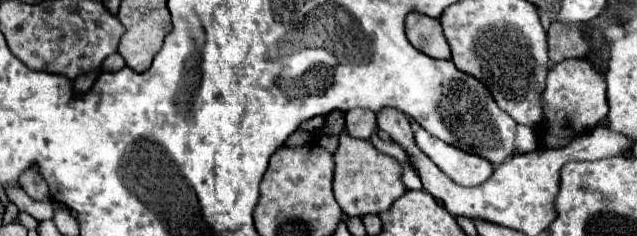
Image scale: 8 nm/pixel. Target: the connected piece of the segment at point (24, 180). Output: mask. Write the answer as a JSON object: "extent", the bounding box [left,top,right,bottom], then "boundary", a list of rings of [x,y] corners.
{"extent":[20,168,50,200],"boundary":[[[28,168],[26,172],[22,172],[20,176],[20,186],[26,190],[26,194],[34,200],[48,200],[50,198],[50,192],[48,192],[48,184],[46,180],[40,176],[38,168]]]}

